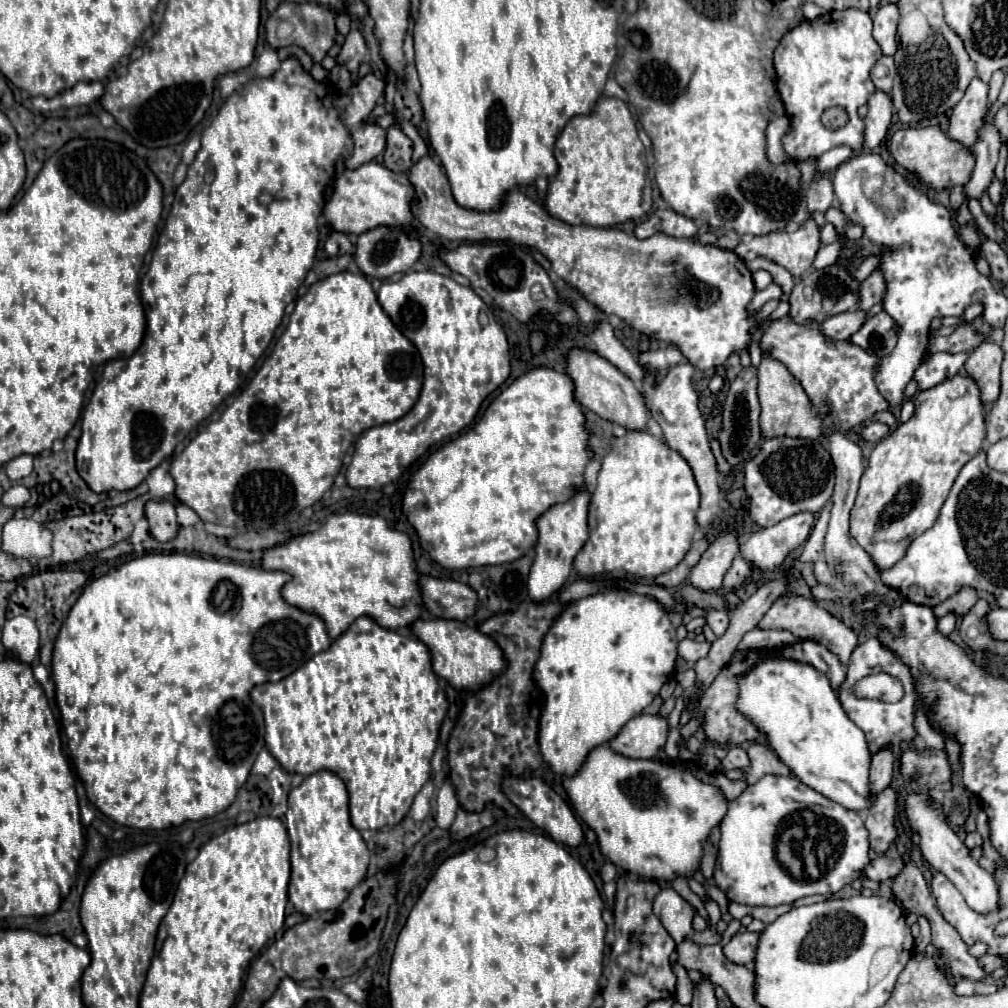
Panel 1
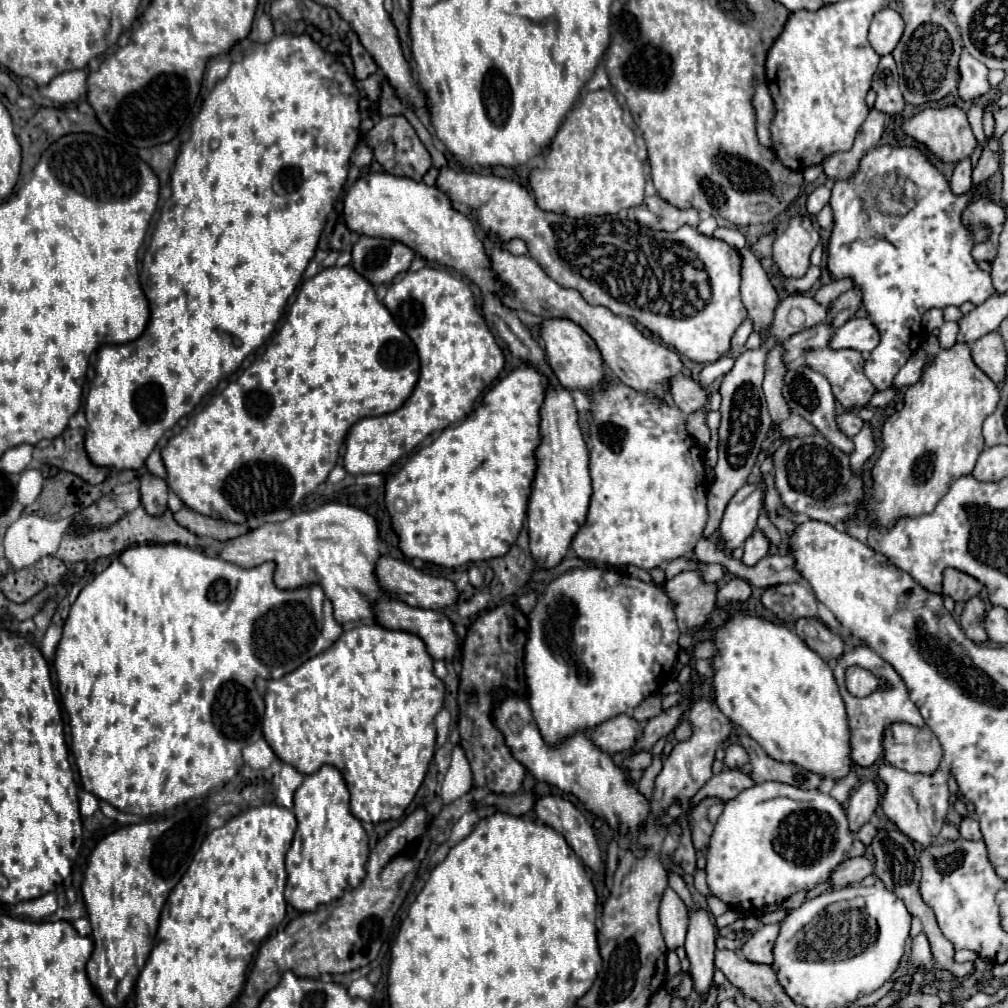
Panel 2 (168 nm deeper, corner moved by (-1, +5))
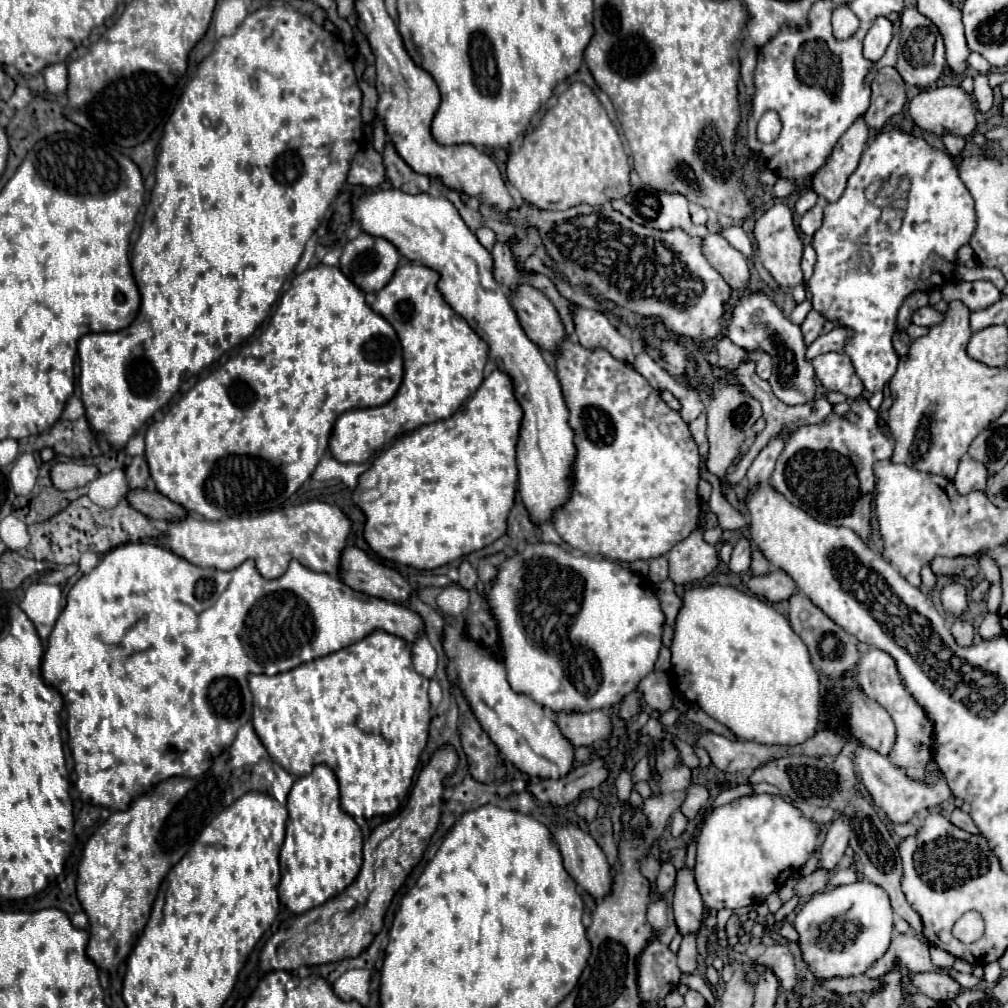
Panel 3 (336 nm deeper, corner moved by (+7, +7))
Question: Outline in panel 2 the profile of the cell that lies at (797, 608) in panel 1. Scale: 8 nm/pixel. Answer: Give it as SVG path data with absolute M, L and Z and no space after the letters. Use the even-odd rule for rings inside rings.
M802 581L768 587L762 593L762 605L774 615L778 615L782 621L796 621L800 617L818 617L816 611L818 601L812 595L812 589Z

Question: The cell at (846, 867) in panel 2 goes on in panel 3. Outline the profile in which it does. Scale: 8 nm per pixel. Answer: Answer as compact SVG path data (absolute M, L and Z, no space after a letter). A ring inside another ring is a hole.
M816 869L814 873L800 879L796 893L800 897L812 897L814 893L820 893L826 889L826 885L830 883L830 877L832 877L832 873L824 873L824 869Z

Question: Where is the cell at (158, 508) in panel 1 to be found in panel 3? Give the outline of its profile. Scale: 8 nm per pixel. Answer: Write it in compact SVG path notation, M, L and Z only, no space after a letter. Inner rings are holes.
M144 457L130 459L130 465L126 467L126 479L130 489L146 489L146 483L150 479L150 469Z

